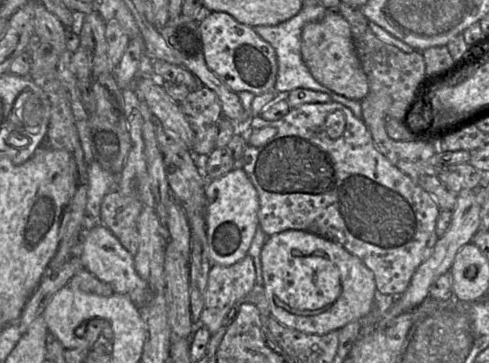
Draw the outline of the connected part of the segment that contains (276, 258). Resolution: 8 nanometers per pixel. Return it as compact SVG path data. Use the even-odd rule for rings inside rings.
M291 229L270 235L261 251L261 263L270 315L287 327L309 334L326 334L363 319L375 306L378 291L373 272L340 244L314 233Z

